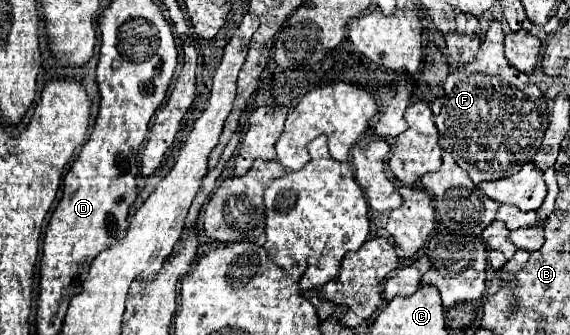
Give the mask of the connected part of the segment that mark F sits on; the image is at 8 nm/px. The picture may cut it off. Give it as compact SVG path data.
M500 22L490 24L478 56L448 76L436 128L440 146L452 152L456 162L466 172L472 172L472 168L484 172L488 180L496 180L496 176L504 178L508 172L516 174L526 162L532 162L548 128L548 106L538 86L504 58Z

